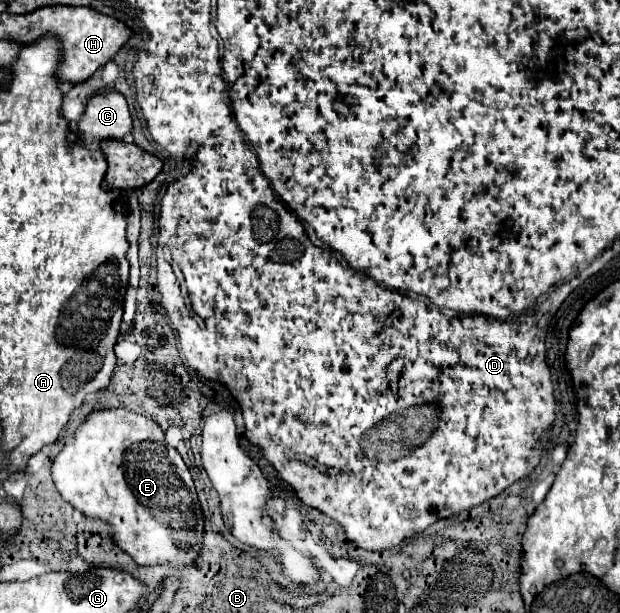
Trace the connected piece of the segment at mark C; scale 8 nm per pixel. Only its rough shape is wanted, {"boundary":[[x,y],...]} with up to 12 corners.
{"boundary":[[94,95],[78,121],[84,143],[132,133],[126,97]]}

